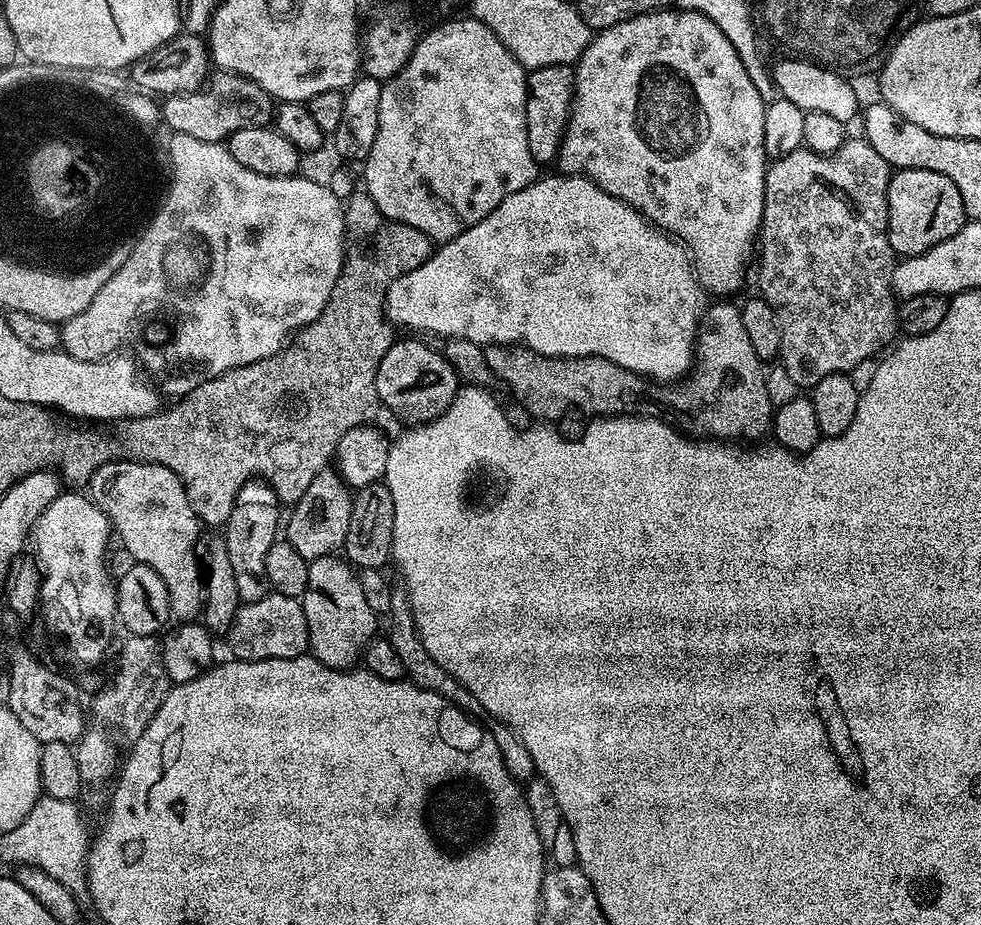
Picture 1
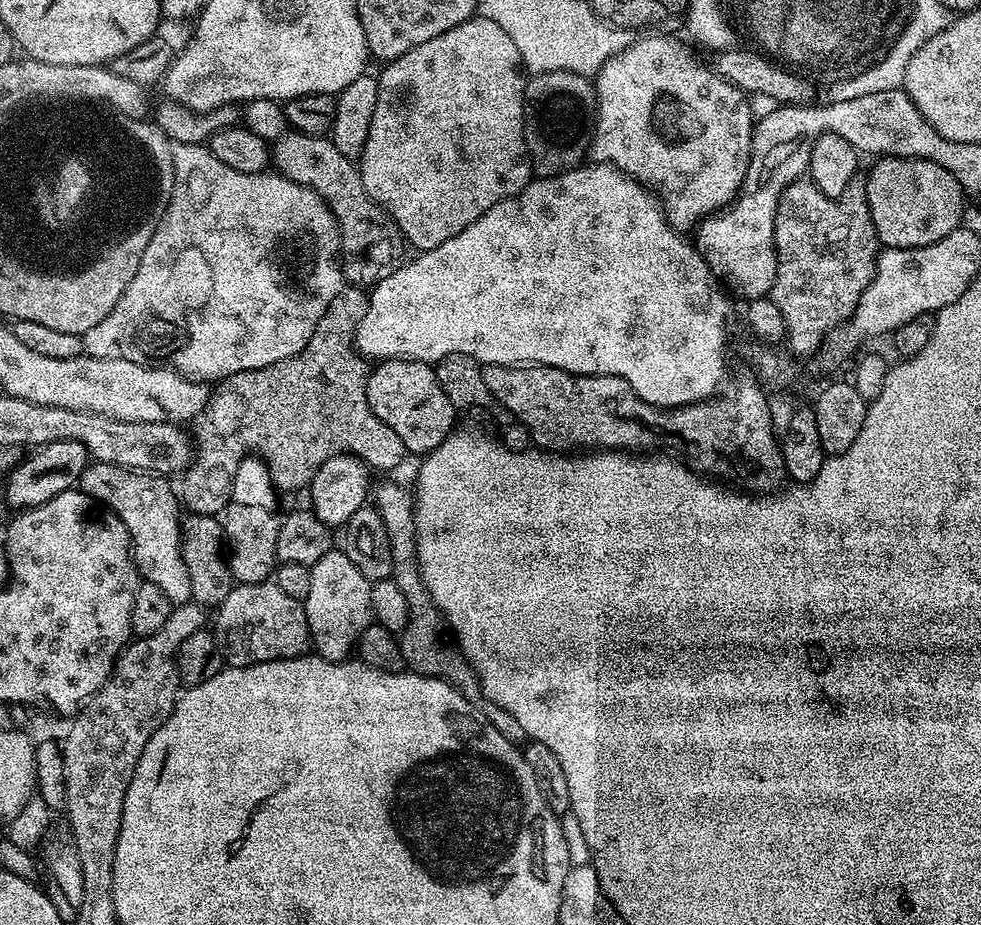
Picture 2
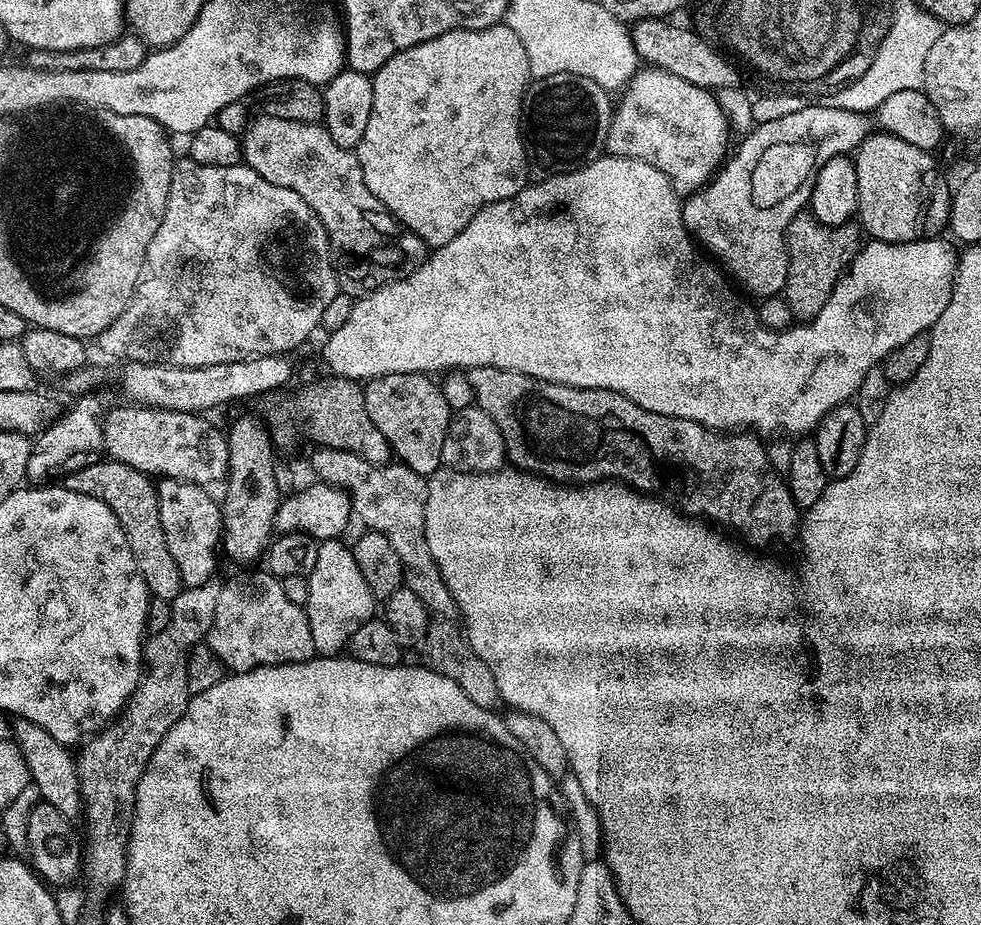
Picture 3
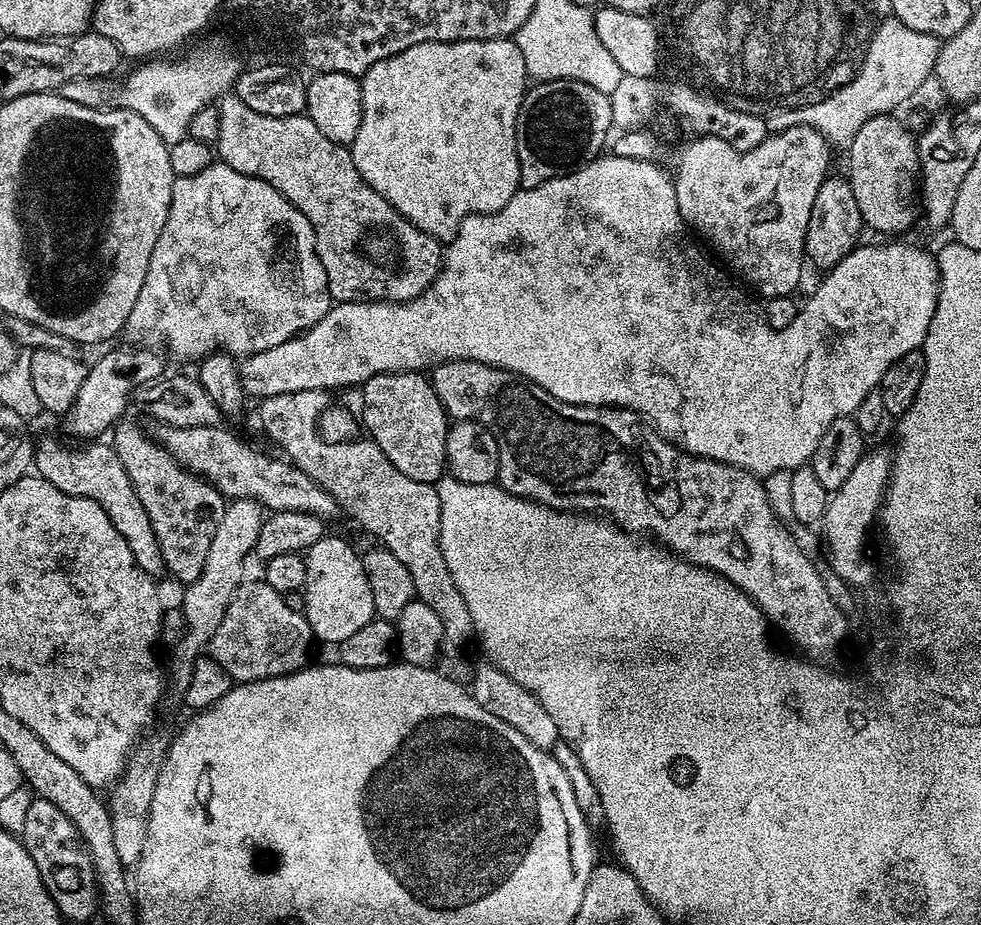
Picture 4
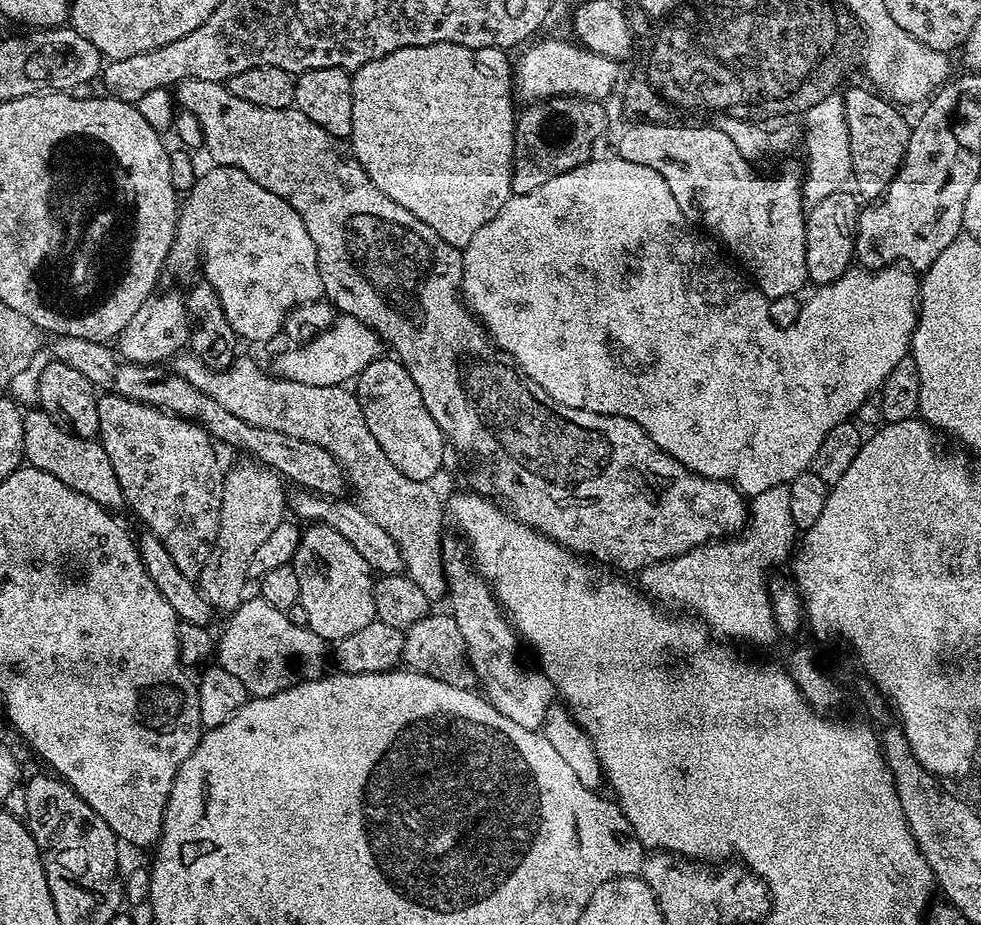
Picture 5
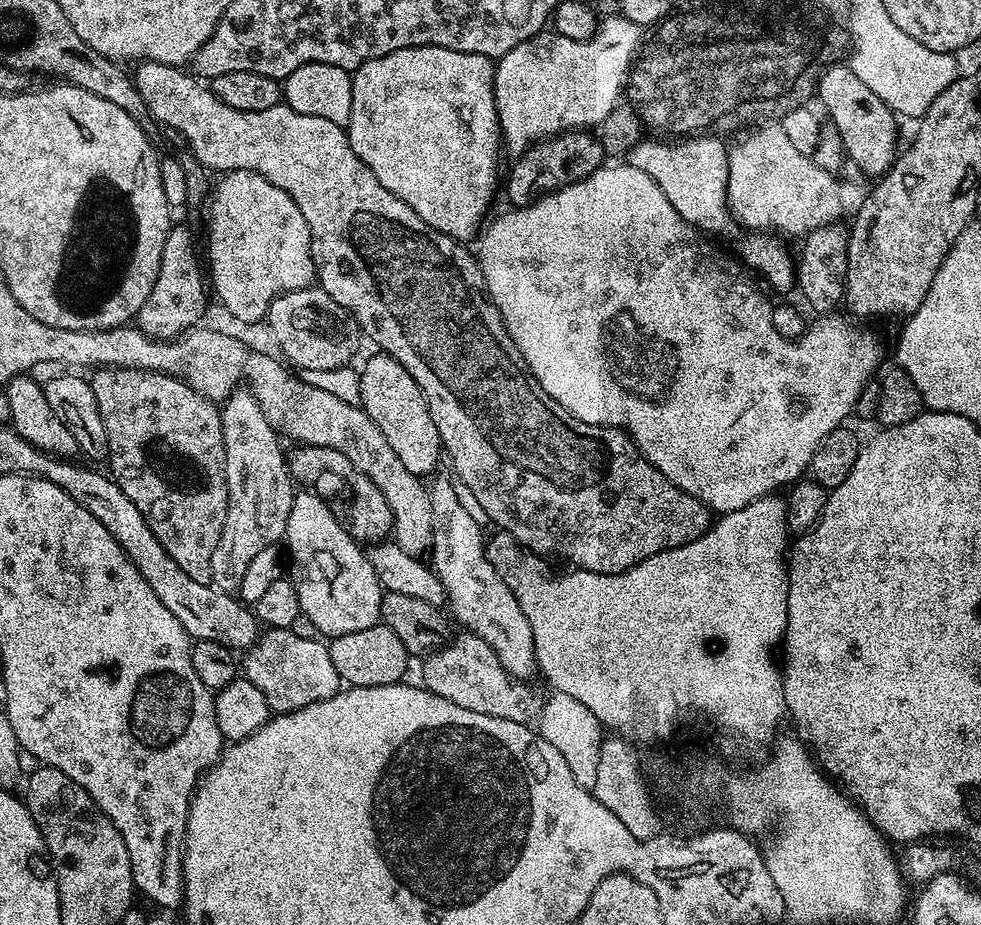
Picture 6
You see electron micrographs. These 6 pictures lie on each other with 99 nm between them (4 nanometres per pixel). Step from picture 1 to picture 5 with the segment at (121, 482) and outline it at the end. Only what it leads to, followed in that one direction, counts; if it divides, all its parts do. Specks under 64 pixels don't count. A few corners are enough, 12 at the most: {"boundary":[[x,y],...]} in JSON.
{"boundary":[[25,411],[23,459],[104,508],[125,507],[99,439]]}

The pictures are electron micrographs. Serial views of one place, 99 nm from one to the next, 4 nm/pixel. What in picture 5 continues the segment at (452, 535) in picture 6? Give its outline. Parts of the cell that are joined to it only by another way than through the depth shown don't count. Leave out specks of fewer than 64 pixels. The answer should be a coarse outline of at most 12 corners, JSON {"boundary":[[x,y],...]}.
{"boundary":[[459,535],[442,541],[446,604],[484,699],[543,729],[550,678]]}

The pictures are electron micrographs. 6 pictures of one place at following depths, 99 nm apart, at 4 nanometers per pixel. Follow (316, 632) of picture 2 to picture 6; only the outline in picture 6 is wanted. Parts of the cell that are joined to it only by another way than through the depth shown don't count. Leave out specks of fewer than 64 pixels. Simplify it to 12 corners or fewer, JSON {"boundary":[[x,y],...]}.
{"boundary":[[293,495],[284,540],[321,637],[381,623],[372,561],[321,496]]}

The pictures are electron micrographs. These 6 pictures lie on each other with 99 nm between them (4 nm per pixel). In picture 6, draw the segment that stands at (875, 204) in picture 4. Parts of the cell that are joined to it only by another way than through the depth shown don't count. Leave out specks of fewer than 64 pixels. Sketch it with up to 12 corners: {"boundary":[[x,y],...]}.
{"boundary":[[847,63],[821,74],[819,107],[849,161],[879,178],[898,116]]}

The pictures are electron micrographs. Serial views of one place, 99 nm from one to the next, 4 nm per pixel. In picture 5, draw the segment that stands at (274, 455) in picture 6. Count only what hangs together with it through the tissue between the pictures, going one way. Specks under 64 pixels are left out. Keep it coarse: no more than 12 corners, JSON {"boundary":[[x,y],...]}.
{"boundary":[[225,471],[218,538],[198,581],[217,613],[245,599],[250,558],[286,520],[280,473]]}

